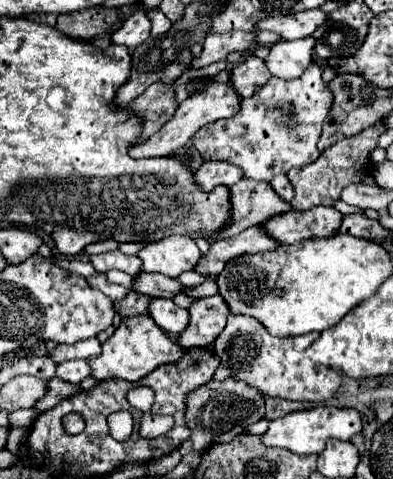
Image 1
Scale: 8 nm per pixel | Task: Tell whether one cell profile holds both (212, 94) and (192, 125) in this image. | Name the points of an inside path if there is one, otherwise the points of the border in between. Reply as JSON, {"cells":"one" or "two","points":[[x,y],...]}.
{"cells":"one","points":[[199,107]]}

